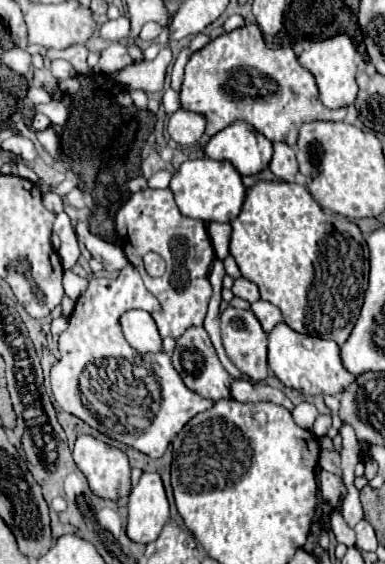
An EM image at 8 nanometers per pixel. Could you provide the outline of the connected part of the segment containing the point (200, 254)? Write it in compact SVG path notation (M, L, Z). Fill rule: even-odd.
M143 189L135 193L115 217L117 235L129 263L141 273L145 287L163 305L161 313L153 313L161 337L179 339L183 331L191 325L203 325L207 315L207 305L211 299L209 267L215 259L207 227L199 219L183 217L175 205L173 193L169 189ZM145 253L159 253L167 261L167 273L153 279L143 269Z

